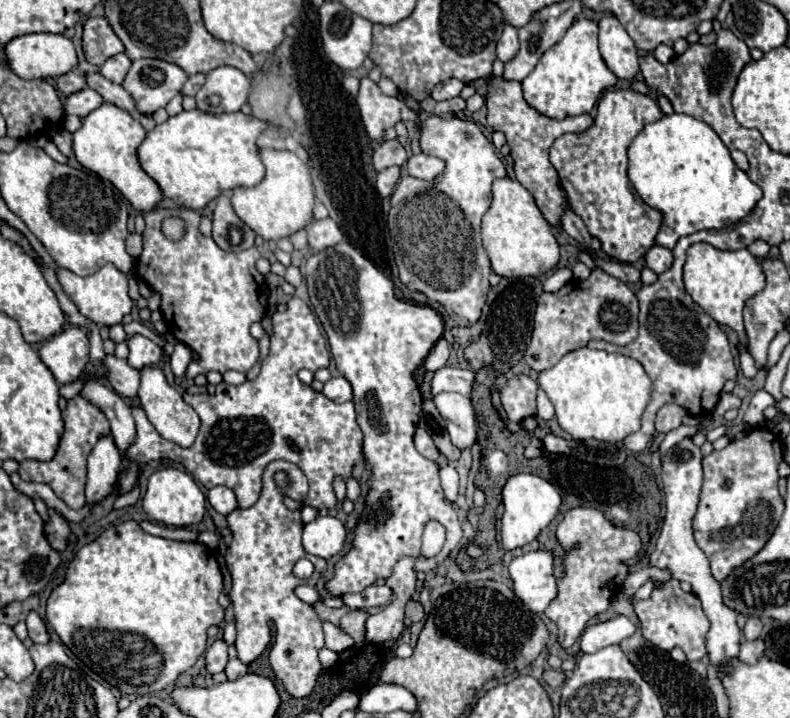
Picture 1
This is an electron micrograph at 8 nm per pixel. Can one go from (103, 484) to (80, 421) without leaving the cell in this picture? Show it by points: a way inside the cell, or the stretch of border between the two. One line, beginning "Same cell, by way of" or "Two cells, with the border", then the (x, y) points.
Two cells, with the border (86, 503), (85, 488), (87, 462), (89, 454), (93, 451), (93, 446), (95, 446), (97, 440), (99, 440), (101, 436), (110, 433)

